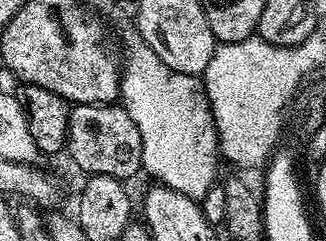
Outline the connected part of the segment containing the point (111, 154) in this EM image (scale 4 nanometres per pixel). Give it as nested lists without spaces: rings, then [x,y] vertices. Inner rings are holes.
[[[123,104],[72,105],[66,153],[84,175],[108,175],[127,182],[142,169],[142,135]]]

